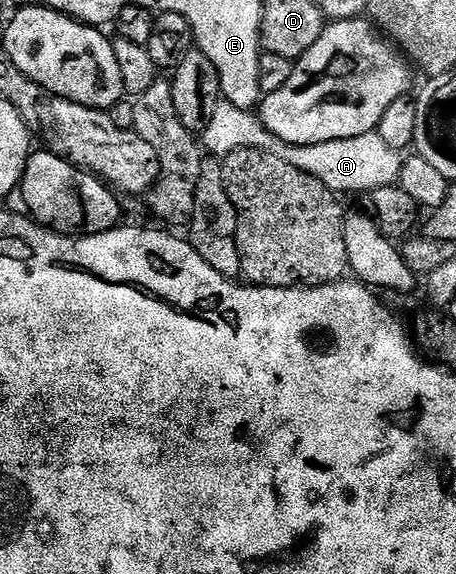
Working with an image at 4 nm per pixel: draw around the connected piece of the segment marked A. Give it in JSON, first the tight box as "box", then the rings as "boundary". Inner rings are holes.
{"box":[205,98,404,193],"boundary":[[[220,98],[217,110],[213,113],[213,121],[209,121],[205,138],[207,138],[207,143],[205,139],[206,150],[212,156],[222,157],[230,151],[236,151],[242,147],[257,149],[258,151],[268,151],[277,157],[281,157],[281,161],[289,161],[289,165],[294,165],[295,168],[309,173],[309,177],[317,177],[330,191],[336,193],[344,193],[343,191],[364,191],[364,193],[370,193],[376,191],[379,187],[390,187],[398,180],[404,161],[404,156],[400,152],[389,149],[389,145],[385,145],[385,141],[381,141],[381,137],[375,131],[370,131],[361,137],[353,137],[352,139],[325,141],[321,145],[293,145],[292,143],[286,143],[265,129],[258,114],[237,109],[237,105],[233,105],[228,99],[224,98]]]}

